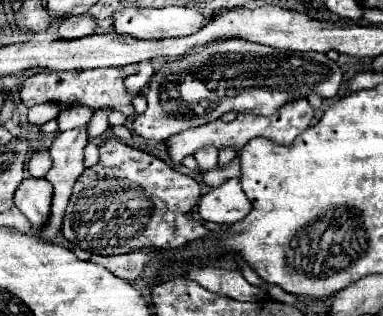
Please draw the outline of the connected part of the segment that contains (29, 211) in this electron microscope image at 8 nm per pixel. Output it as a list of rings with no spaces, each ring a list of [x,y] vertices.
[[[24,178],[16,190],[16,208],[30,220],[32,228],[42,228],[50,216],[52,184],[46,178]]]

